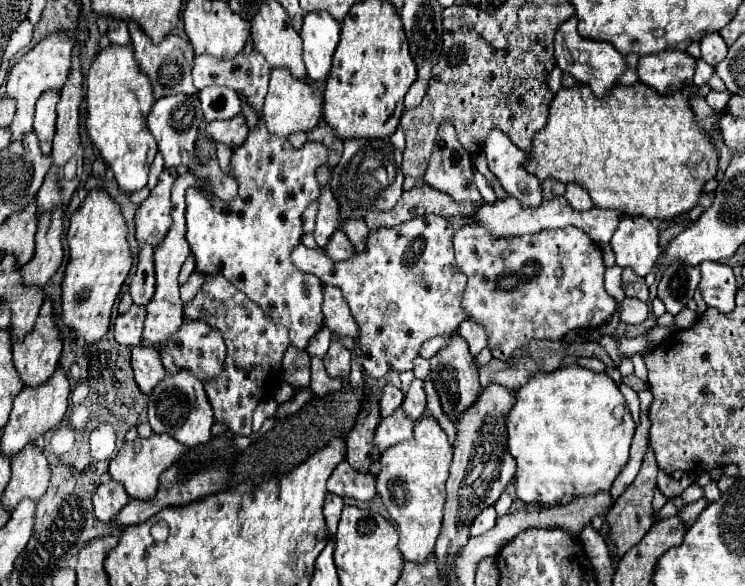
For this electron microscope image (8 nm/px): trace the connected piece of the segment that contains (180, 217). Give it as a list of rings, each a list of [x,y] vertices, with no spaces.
[[[186,173],[182,177],[178,177],[174,181],[172,187],[172,229],[168,231],[168,235],[164,237],[164,241],[154,249],[154,267],[156,267],[156,291],[150,299],[150,303],[146,305],[146,321],[144,321],[144,333],[142,333],[142,341],[150,343],[152,347],[158,347],[160,343],[168,341],[174,333],[180,331],[182,325],[182,299],[180,299],[180,285],[178,285],[178,273],[182,263],[186,261],[186,257],[190,255],[190,247],[186,241],[186,189],[192,185],[204,185],[208,187],[202,179],[198,179],[194,173]]]

